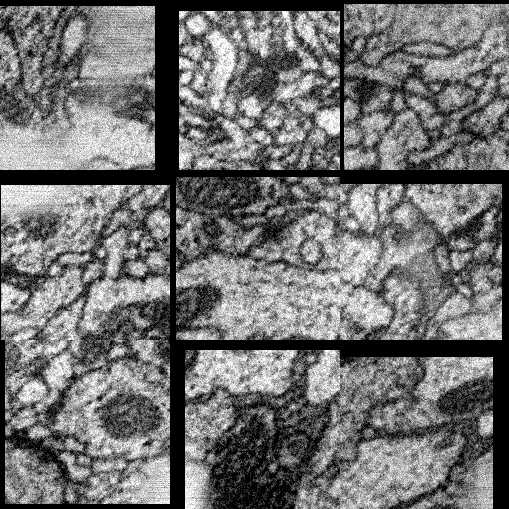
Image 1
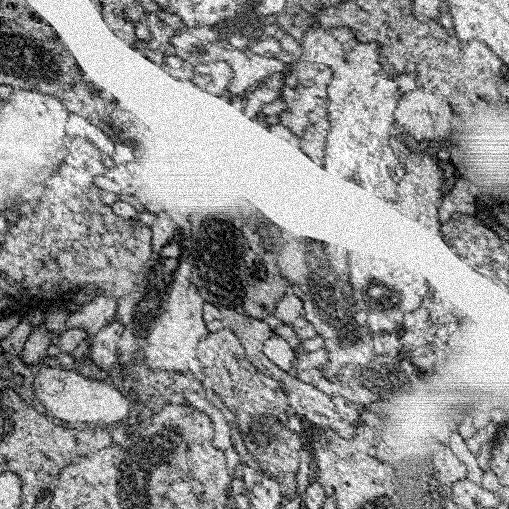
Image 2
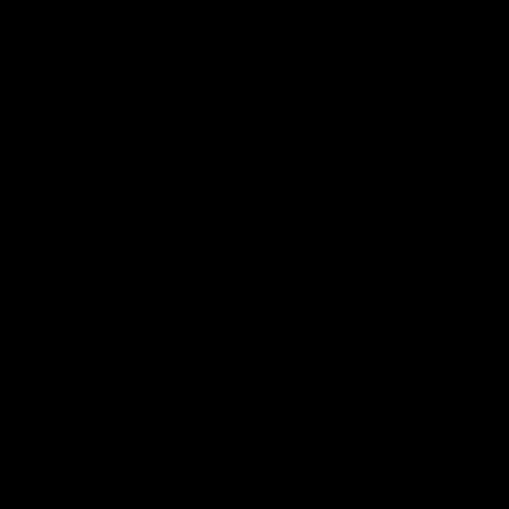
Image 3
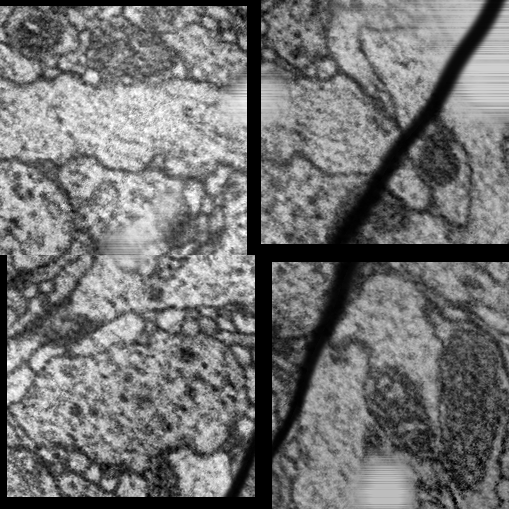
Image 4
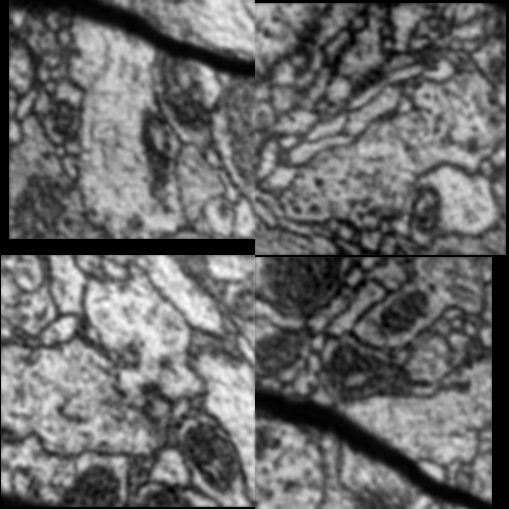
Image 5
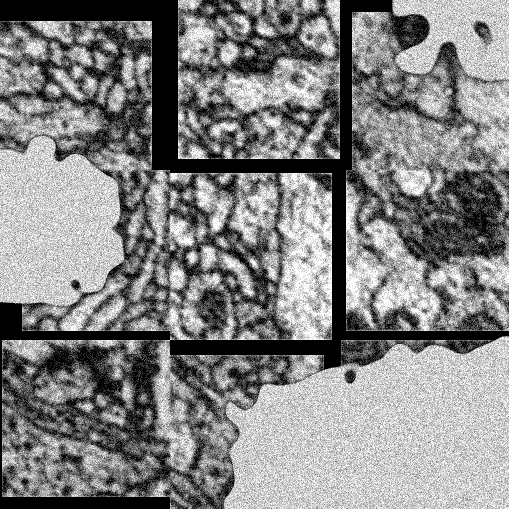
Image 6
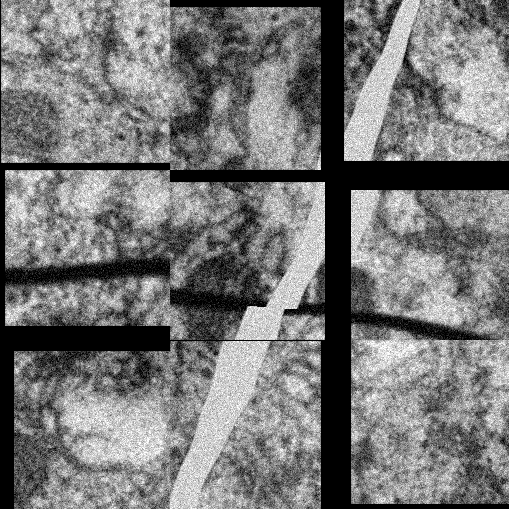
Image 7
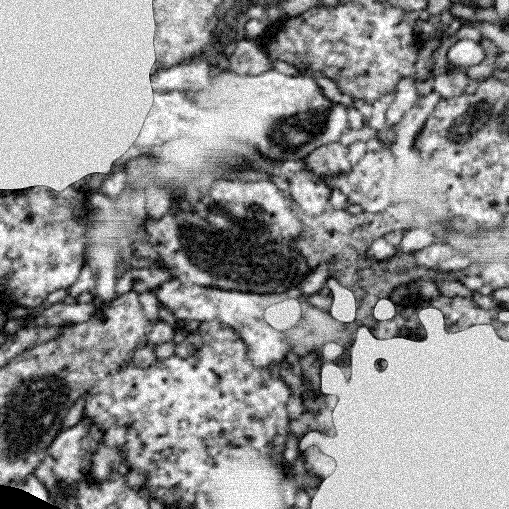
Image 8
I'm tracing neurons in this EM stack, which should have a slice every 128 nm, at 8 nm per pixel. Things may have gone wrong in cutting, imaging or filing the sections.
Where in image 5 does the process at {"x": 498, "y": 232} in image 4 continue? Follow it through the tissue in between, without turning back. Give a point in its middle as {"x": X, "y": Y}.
{"x": 246, "y": 405}

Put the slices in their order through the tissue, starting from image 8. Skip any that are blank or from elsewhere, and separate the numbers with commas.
8, 7, 2, 1, 6, 5, 4

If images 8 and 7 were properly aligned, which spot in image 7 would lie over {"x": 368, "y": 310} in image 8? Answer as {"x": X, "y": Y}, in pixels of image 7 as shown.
{"x": 193, "y": 399}

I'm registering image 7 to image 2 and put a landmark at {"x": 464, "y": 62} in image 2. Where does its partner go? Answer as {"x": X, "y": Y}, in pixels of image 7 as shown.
{"x": 451, "y": 145}

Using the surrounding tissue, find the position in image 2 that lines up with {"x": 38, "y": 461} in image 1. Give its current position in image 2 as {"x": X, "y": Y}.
{"x": 508, "y": 436}

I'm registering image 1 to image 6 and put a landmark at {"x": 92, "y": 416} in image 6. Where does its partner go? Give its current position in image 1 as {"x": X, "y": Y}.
{"x": 78, "y": 41}

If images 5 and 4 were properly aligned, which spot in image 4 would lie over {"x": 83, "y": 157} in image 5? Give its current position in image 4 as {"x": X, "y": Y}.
{"x": 302, "y": 448}

